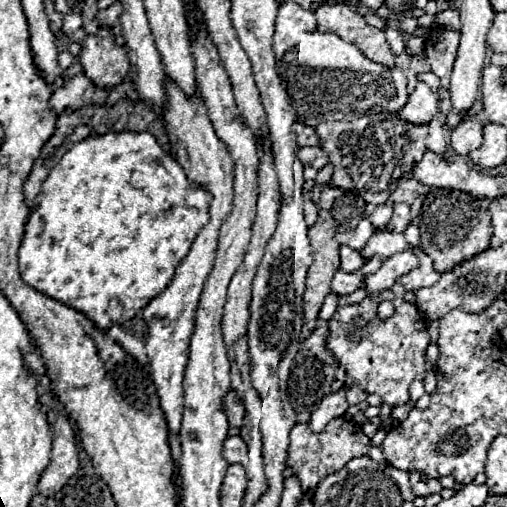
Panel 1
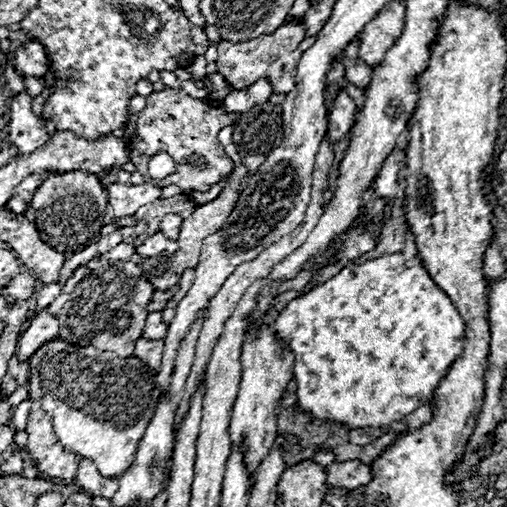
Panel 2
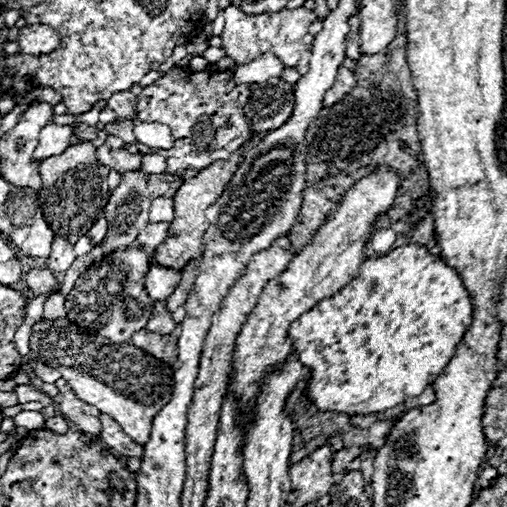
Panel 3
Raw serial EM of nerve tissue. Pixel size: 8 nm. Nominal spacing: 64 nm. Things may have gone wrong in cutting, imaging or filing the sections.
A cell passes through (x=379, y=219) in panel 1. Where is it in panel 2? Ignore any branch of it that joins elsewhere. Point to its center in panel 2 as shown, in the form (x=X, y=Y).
(x=121, y=252)

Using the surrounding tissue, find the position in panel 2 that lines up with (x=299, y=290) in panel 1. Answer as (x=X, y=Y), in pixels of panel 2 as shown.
(x=232, y=218)

